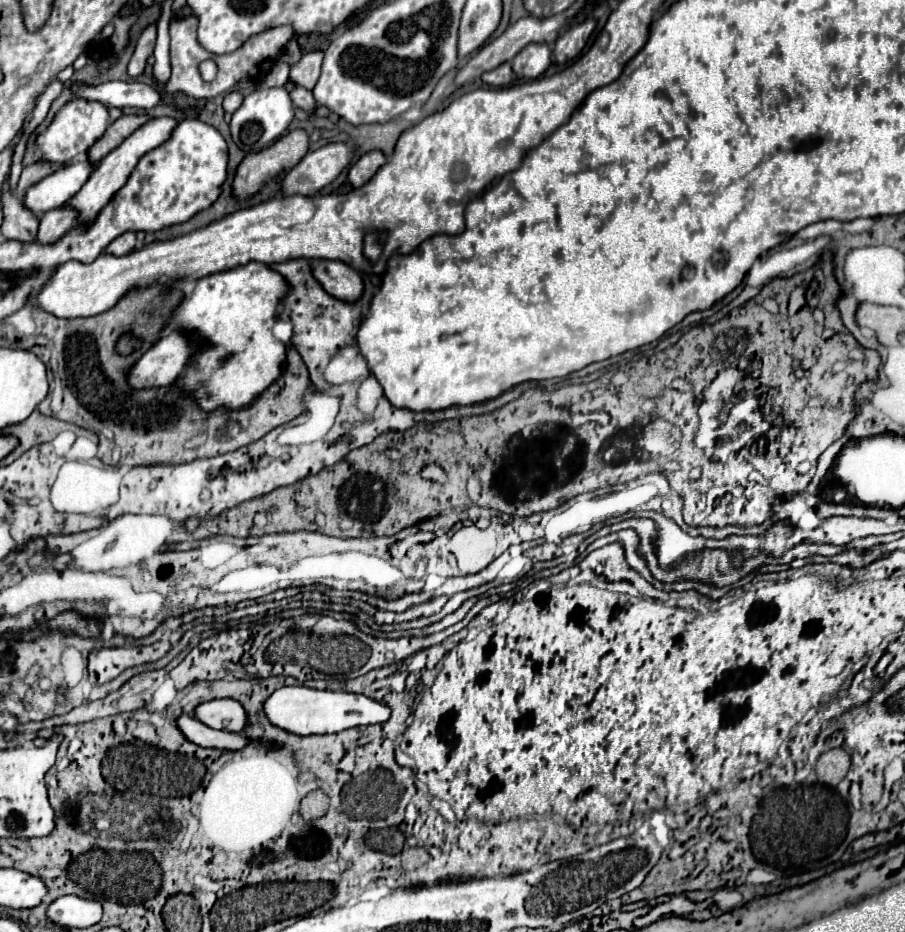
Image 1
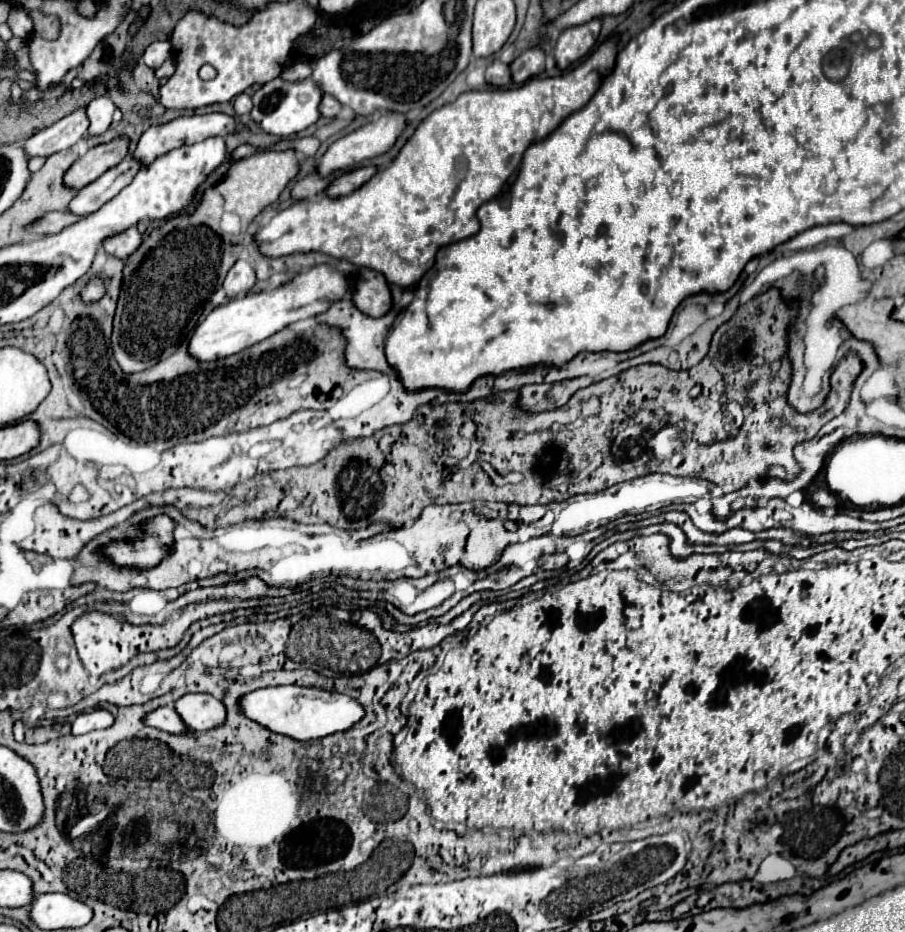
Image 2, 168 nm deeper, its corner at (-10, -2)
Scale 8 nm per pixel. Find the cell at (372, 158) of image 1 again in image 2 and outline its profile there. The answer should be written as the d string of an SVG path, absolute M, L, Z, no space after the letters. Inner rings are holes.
M366 166L366 168L352 170L352 172L340 176L334 184L330 184L326 194L328 196L346 196L346 194L354 192L356 188L360 188L364 182L368 182L374 174L376 174L376 166Z

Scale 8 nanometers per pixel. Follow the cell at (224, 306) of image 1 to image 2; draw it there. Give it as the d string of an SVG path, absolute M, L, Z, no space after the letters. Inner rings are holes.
M238 258L234 262L234 266L230 268L222 290L226 292L226 300L236 300L236 298L244 298L246 294L254 292L254 284L256 284L256 270L252 266L250 260L246 258Z

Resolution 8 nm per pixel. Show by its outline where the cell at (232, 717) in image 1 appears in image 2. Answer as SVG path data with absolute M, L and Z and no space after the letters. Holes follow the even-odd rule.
M184 694L176 702L176 710L180 718L198 732L224 726L226 722L226 706L210 694Z

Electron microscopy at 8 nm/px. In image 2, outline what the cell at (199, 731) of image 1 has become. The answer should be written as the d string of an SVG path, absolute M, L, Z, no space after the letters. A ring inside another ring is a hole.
M164 706L164 708L154 710L152 714L146 716L146 724L166 730L170 734L192 734L192 728L186 726L186 722L178 716L174 706Z

